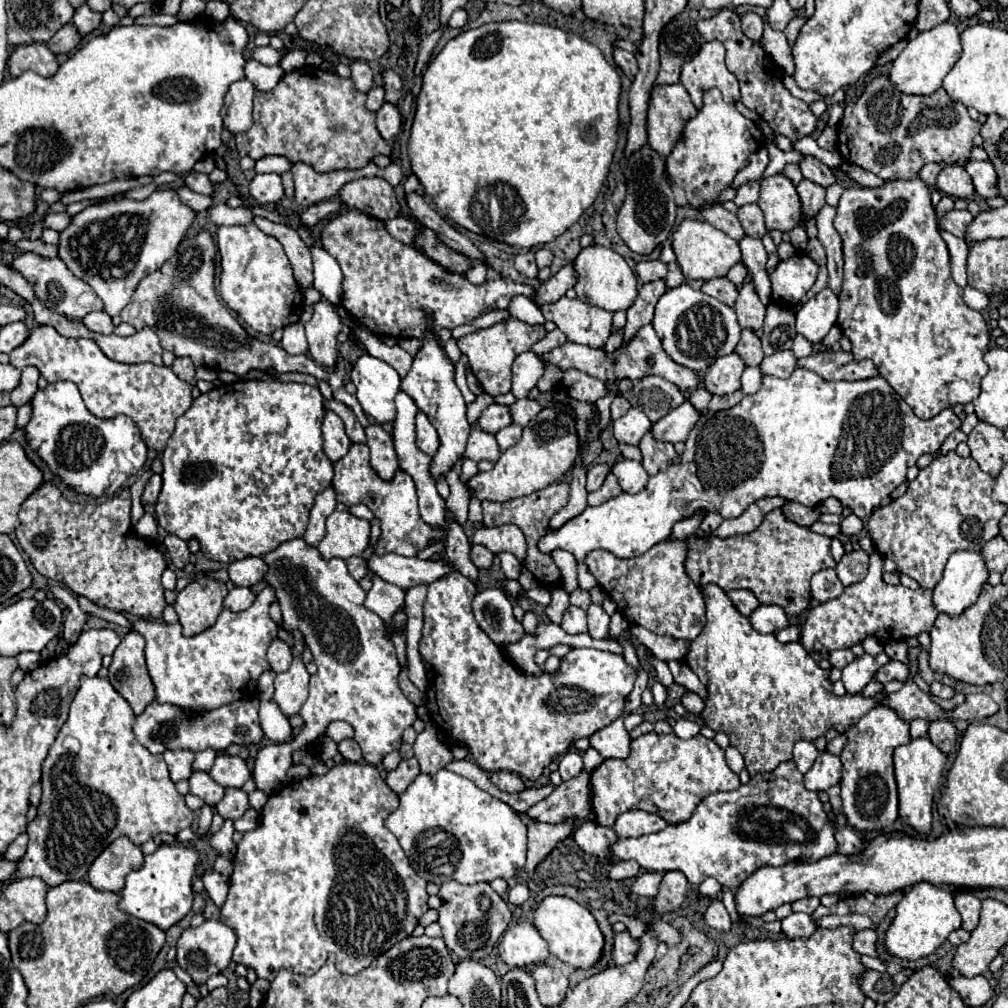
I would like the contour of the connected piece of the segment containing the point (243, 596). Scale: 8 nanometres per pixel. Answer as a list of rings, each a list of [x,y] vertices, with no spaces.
[[[234,587],[228,591],[224,599],[224,607],[234,613],[240,613],[246,611],[254,601],[256,601],[256,593],[250,587]]]

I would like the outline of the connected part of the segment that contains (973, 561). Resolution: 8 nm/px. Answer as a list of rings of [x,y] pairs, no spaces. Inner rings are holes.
[[[980,551],[952,553],[942,581],[934,587],[934,607],[940,613],[960,615],[978,599],[986,579],[988,567]]]

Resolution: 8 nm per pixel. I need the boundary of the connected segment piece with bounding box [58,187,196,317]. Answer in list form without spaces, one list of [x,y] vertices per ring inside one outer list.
[[[162,187],[154,191],[148,199],[144,201],[130,201],[130,199],[108,199],[102,201],[100,205],[92,205],[84,209],[82,213],[74,215],[70,227],[66,227],[60,233],[60,243],[58,243],[58,257],[68,265],[68,269],[84,279],[104,301],[104,309],[110,317],[118,315],[130,301],[136,285],[140,283],[142,277],[148,273],[160,269],[164,261],[176,255],[178,243],[184,239],[186,231],[196,219],[196,211],[184,205],[172,187]]]

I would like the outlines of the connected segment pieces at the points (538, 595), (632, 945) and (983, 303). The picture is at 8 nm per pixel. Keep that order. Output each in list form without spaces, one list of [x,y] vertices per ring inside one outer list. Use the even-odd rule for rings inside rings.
[[[536,587],[534,591],[522,591],[522,597],[528,597],[528,599],[532,599],[532,601],[536,601],[536,603],[540,603],[540,605],[548,605],[550,603],[550,591],[548,589],[544,589],[544,587]]]
[[[628,931],[616,933],[614,949],[612,949],[614,963],[616,965],[628,965],[636,959],[636,953],[638,953],[638,941]]]
[[[966,285],[966,287],[964,287],[964,301],[966,301],[968,307],[980,311],[980,309],[986,309],[986,307],[988,307],[990,297],[988,297],[984,291],[980,291],[980,289],[972,287],[972,285]]]

